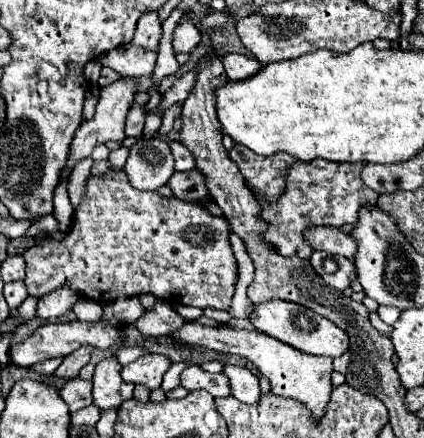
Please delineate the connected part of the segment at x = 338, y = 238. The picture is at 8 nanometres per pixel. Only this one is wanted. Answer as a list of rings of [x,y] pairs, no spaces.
[[[314,227],[306,231],[306,239],[314,249],[326,251],[330,255],[346,257],[348,261],[354,263],[354,253],[358,243],[354,241],[354,237],[348,237],[348,233],[334,227]]]

